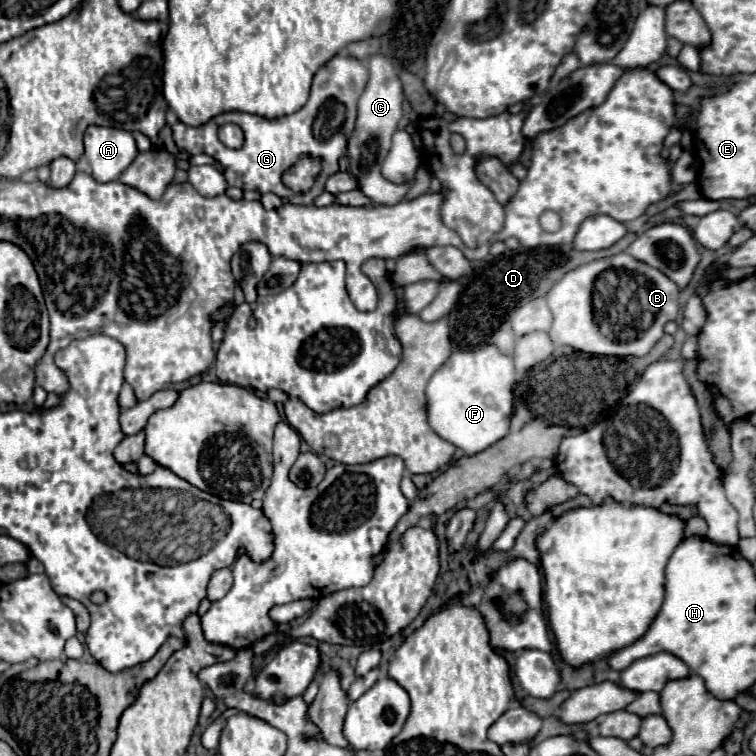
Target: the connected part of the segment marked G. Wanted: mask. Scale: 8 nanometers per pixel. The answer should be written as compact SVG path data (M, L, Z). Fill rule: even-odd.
M334 56L326 66L322 66L316 72L308 102L292 116L284 116L278 120L264 120L252 114L226 112L198 128L176 122L172 126L174 142L178 144L178 148L188 150L190 154L208 154L216 158L226 168L224 176L230 186L236 186L240 190L258 190L260 194L274 192L280 198L286 196L294 204L312 204L312 200L324 192L326 178L338 172L338 160L340 156L346 154L346 144L356 124L358 98L364 92L366 84L368 84L368 68L364 62L350 56ZM230 122L238 124L244 132L244 146L240 150L226 148L218 138L218 128ZM304 156L320 160L322 170L308 192L294 192L288 186L284 186L282 176L286 174L288 164L296 164Z

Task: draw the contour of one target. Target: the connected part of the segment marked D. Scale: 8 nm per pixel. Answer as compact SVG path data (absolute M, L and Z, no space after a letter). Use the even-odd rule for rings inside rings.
M626 234L614 246L596 250L596 252L578 252L570 246L554 246L554 248L536 248L536 250L522 250L510 252L496 258L484 260L484 266L474 268L474 272L462 280L464 288L456 308L450 312L450 340L454 350L476 350L486 344L496 344L492 340L494 332L502 326L504 318L510 310L514 310L524 298L544 296L552 284L556 284L566 272L588 264L598 258L608 258L618 252L624 252L628 244L636 240L636 234ZM484 298L484 306L482 306Z

